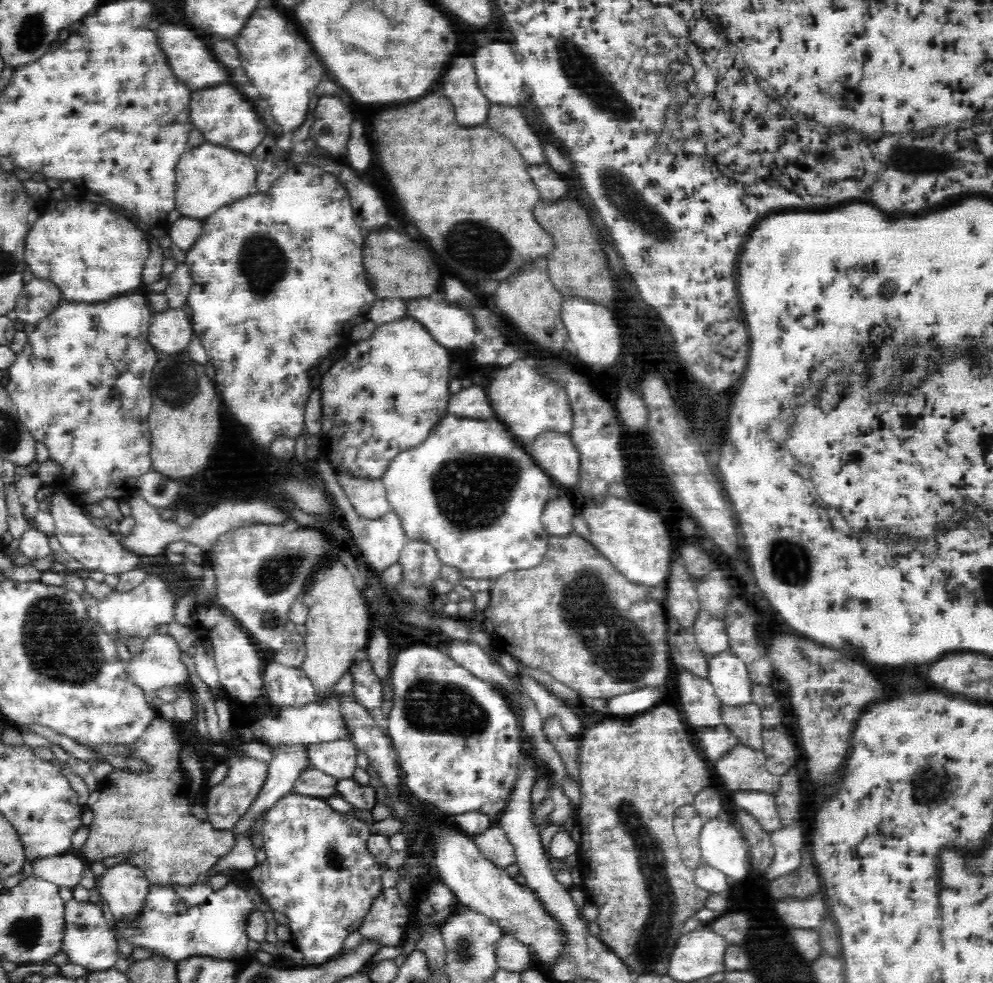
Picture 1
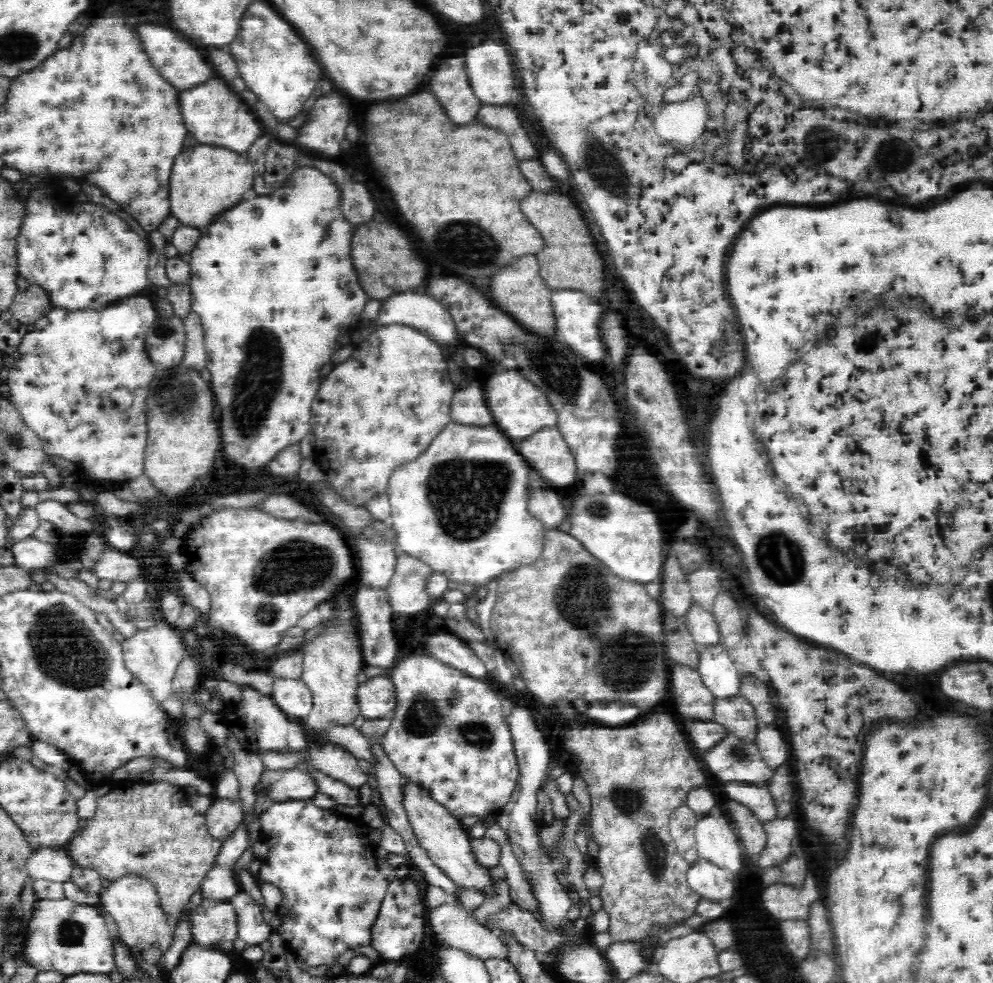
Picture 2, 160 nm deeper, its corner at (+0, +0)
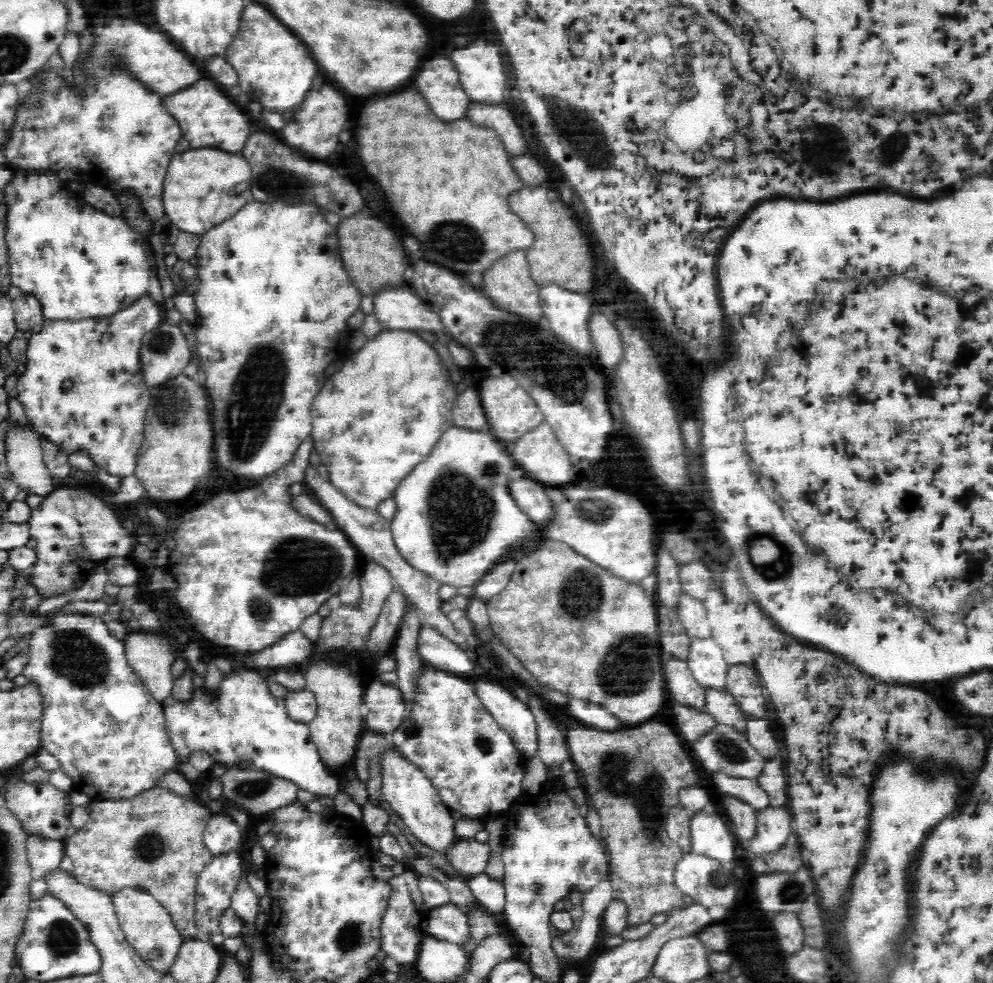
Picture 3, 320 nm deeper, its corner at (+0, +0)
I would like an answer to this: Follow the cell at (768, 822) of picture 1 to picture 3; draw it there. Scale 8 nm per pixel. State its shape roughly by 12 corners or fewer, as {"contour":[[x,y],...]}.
{"contour":[[712,774],[718,792],[756,810],[769,806],[766,791],[752,778]]}

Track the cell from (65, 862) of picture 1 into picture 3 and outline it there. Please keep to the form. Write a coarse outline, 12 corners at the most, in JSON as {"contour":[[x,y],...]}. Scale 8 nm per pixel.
{"contour":[[28,835],[34,880],[56,870],[65,852],[59,840]]}

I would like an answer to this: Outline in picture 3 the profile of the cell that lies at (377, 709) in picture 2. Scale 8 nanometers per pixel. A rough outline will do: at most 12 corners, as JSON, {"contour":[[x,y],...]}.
{"contour":[[369,678],[366,728],[389,737],[406,718],[396,684]]}

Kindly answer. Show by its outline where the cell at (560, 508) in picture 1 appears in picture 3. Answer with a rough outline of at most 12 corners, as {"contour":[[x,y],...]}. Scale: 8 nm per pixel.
{"contour":[[516,474],[508,493],[536,525],[547,522],[553,505],[544,488]]}

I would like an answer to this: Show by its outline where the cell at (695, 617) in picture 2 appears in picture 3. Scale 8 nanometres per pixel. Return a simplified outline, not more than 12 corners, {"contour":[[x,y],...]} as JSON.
{"contour":[[683,593],[675,608],[690,639],[710,637],[701,600]]}

